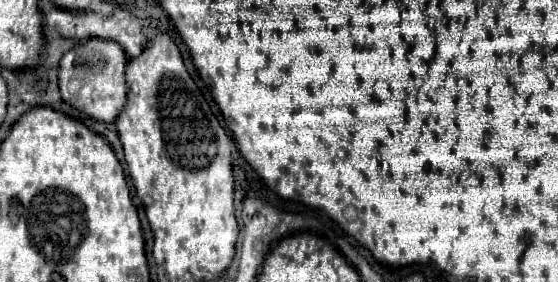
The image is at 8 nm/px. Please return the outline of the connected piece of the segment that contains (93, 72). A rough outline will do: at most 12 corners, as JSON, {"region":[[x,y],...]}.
{"region":[[92,38],[60,60],[62,98],[114,122],[128,96],[126,54]]}

